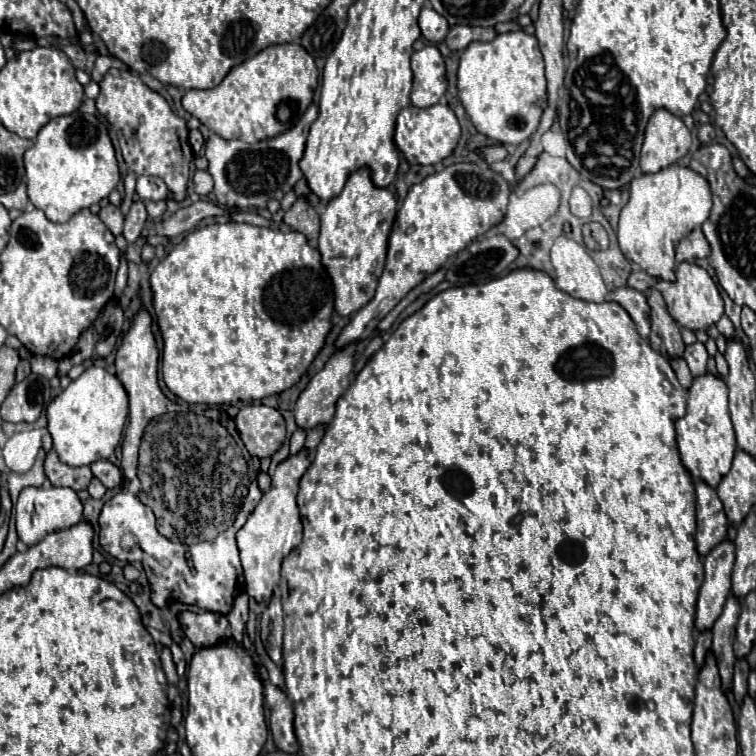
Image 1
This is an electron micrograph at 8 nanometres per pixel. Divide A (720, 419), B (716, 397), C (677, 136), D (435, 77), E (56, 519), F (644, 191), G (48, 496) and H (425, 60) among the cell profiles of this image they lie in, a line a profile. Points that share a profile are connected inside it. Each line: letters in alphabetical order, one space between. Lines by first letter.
A B
C
D H
E G
F

